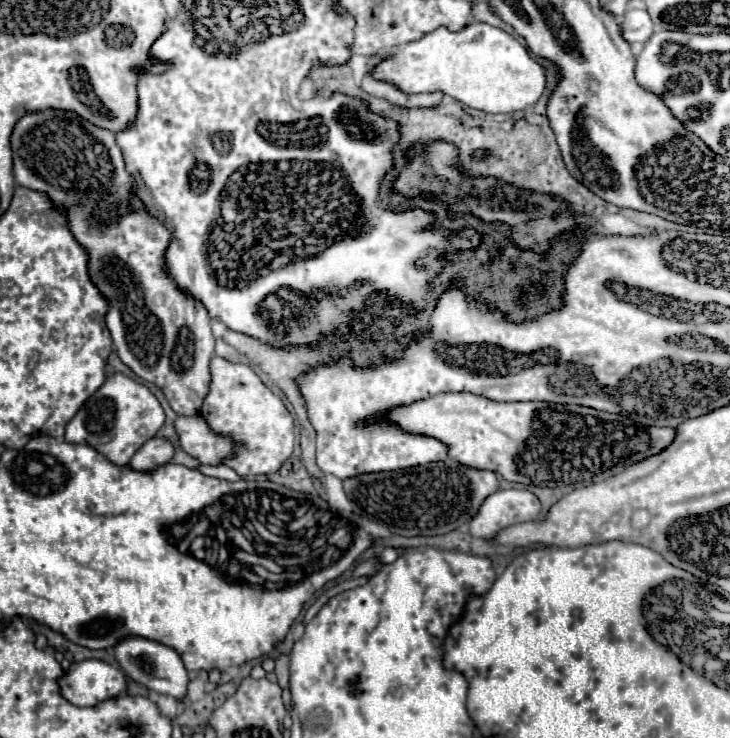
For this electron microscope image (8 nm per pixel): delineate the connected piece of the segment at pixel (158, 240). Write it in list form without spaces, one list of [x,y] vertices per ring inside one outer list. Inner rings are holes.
[[[50,109],[50,111],[24,115],[16,123],[10,143],[12,143],[12,151],[14,151],[14,177],[16,177],[16,183],[26,187],[26,189],[34,189],[38,193],[46,193],[46,197],[50,197],[50,201],[54,205],[66,209],[66,219],[68,219],[68,225],[70,225],[70,233],[74,233],[74,239],[78,241],[78,245],[82,245],[82,249],[86,249],[86,253],[88,253],[88,273],[90,273],[90,279],[94,281],[98,291],[108,299],[110,309],[106,311],[106,327],[108,327],[108,331],[112,335],[112,343],[114,343],[116,353],[122,359],[122,363],[126,363],[144,381],[150,381],[150,383],[158,385],[164,391],[164,395],[166,395],[166,399],[168,399],[168,403],[170,403],[170,407],[174,409],[176,415],[198,415],[200,405],[202,405],[202,401],[204,401],[204,397],[208,393],[208,385],[210,385],[208,363],[210,363],[212,355],[214,355],[214,337],[212,337],[212,331],[210,331],[210,317],[208,317],[206,307],[198,299],[194,299],[186,291],[182,291],[174,283],[174,279],[170,277],[164,255],[166,255],[166,249],[168,249],[168,245],[172,241],[172,233],[158,217],[150,215],[146,205],[142,203],[142,199],[138,195],[134,195],[132,189],[136,185],[136,179],[130,173],[126,173],[126,163],[124,163],[122,151],[116,145],[116,135],[106,131],[106,129],[100,129],[100,127],[92,125],[90,121],[78,117],[72,111],[52,111]]]

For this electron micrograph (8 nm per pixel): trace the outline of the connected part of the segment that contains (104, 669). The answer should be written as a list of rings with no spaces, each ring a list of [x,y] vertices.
[[[88,659],[74,663],[60,679],[60,687],[62,695],[70,703],[78,707],[90,707],[124,693],[128,679],[120,669],[108,665],[106,661]]]

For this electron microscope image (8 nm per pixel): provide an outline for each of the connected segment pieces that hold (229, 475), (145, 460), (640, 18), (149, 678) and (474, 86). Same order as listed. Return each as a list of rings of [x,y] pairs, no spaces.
[[[214,465],[214,467],[200,467],[200,471],[204,473],[204,475],[210,475],[210,477],[220,477],[220,479],[228,479],[228,481],[240,481],[242,477],[234,471],[234,469],[230,469],[230,467],[226,467],[226,465]]]
[[[154,437],[130,459],[128,465],[138,471],[152,471],[152,469],[168,463],[172,457],[174,457],[174,447],[166,439]]]
[[[632,9],[624,15],[622,37],[628,43],[646,43],[652,33],[654,33],[654,25],[652,25],[646,9]]]
[[[126,637],[114,645],[114,657],[118,665],[124,669],[124,673],[136,681],[142,683],[158,693],[172,695],[176,699],[184,699],[188,691],[188,671],[182,665],[182,659],[174,649],[168,645],[158,645],[158,641],[146,641],[144,637]]]
[[[470,23],[460,31],[434,29],[426,37],[392,51],[372,67],[370,75],[408,95],[442,91],[484,113],[522,111],[534,105],[544,89],[544,69],[528,55],[526,47],[510,33],[486,23]]]

